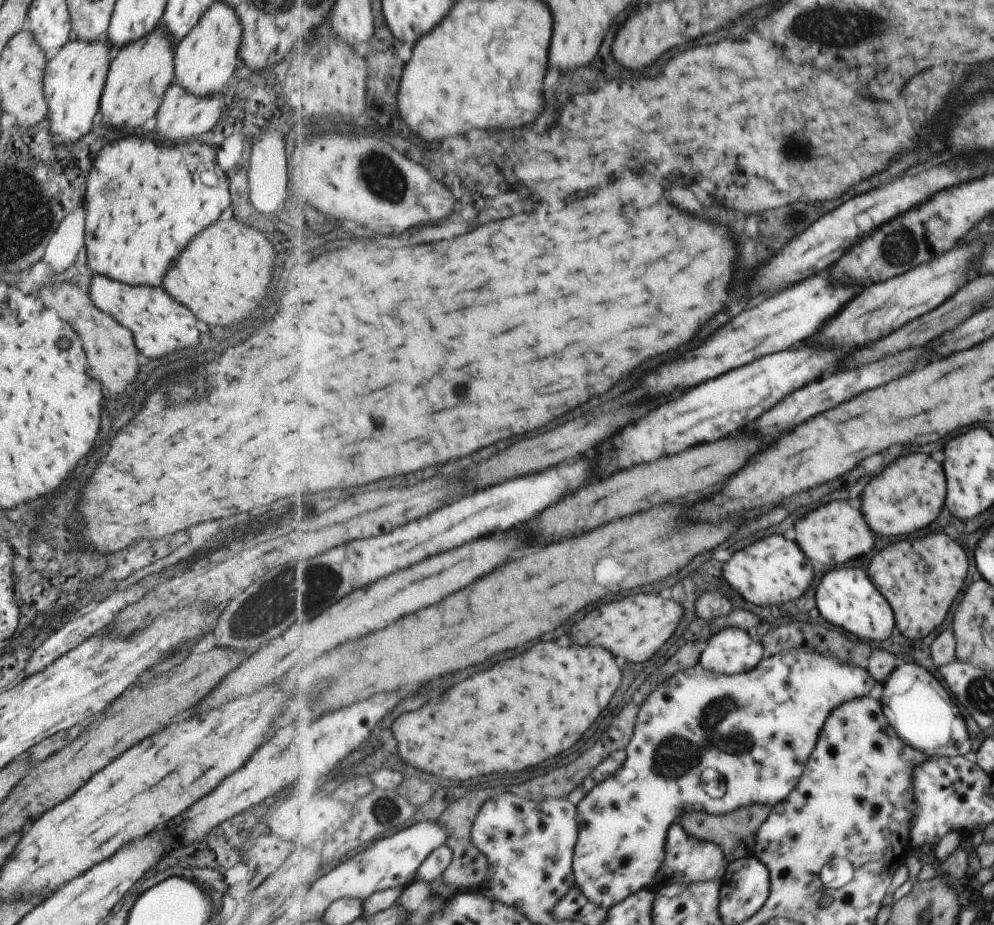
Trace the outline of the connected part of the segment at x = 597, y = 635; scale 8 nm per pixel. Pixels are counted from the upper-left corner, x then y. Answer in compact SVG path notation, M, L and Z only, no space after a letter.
M637 594L637 596L627 596L623 600L611 602L611 604L601 604L591 614L587 614L585 620L573 626L571 630L571 640L583 646L591 646L591 636L593 636L593 646L603 646L611 650L615 656L623 656L629 662L645 662L651 660L661 646L673 636L673 632L679 628L679 622L683 618L683 606L675 600L663 600L657 594Z

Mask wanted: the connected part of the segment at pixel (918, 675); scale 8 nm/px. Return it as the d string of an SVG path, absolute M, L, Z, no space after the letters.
M898 665L880 687L877 696L891 726L906 743L918 751L927 753L929 757L958 757L969 750L969 738L965 732L963 718L959 716L959 706L953 702L945 686L923 665Z

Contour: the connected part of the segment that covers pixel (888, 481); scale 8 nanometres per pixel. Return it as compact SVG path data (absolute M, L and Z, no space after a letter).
M911 454L875 476L863 492L863 514L875 526L875 532L889 536L909 536L935 522L945 506L947 478L939 462L927 454Z

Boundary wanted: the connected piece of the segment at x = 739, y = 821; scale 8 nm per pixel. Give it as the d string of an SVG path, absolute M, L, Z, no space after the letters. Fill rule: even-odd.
M747 806L743 810L737 810L735 814L721 816L721 818L705 814L705 812L687 812L683 816L683 826L685 826L687 832L695 834L697 838L703 838L706 841L718 844L726 854L729 864L734 867L753 855L758 830L763 826L767 817L770 817L771 812L773 812L771 806ZM695 818L713 818L713 822L711 820L697 820L697 824L701 824L701 826L695 826Z

